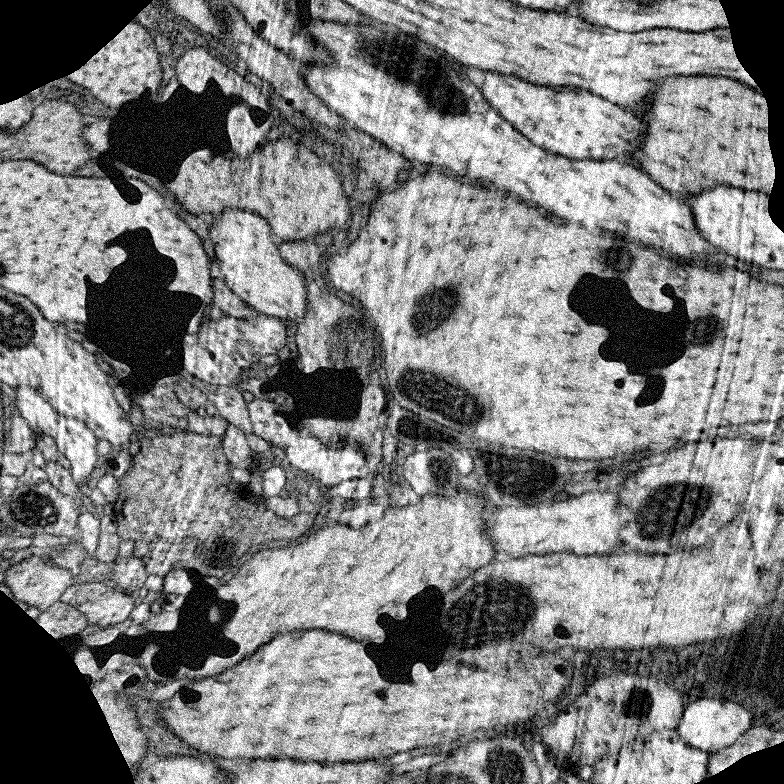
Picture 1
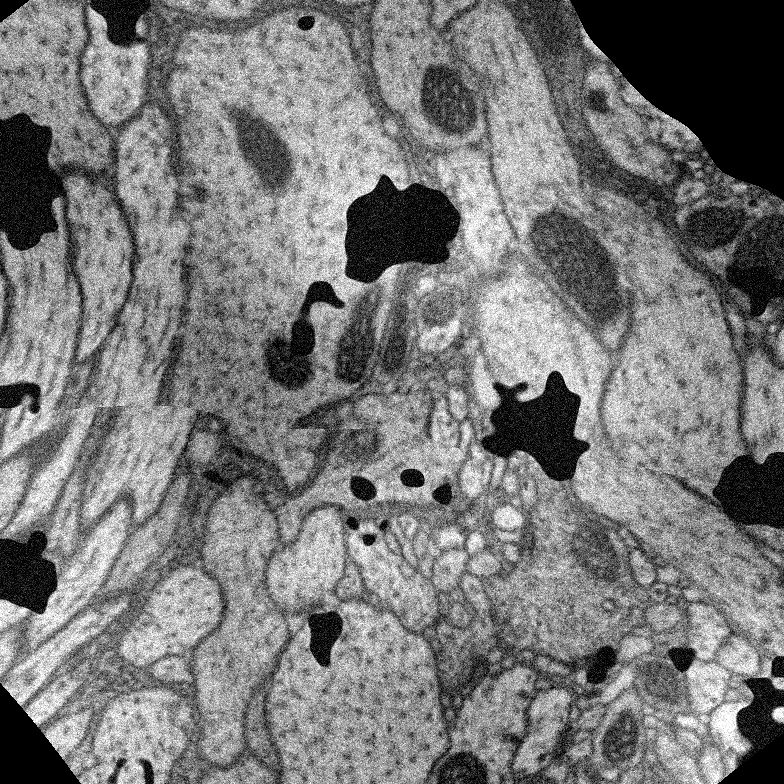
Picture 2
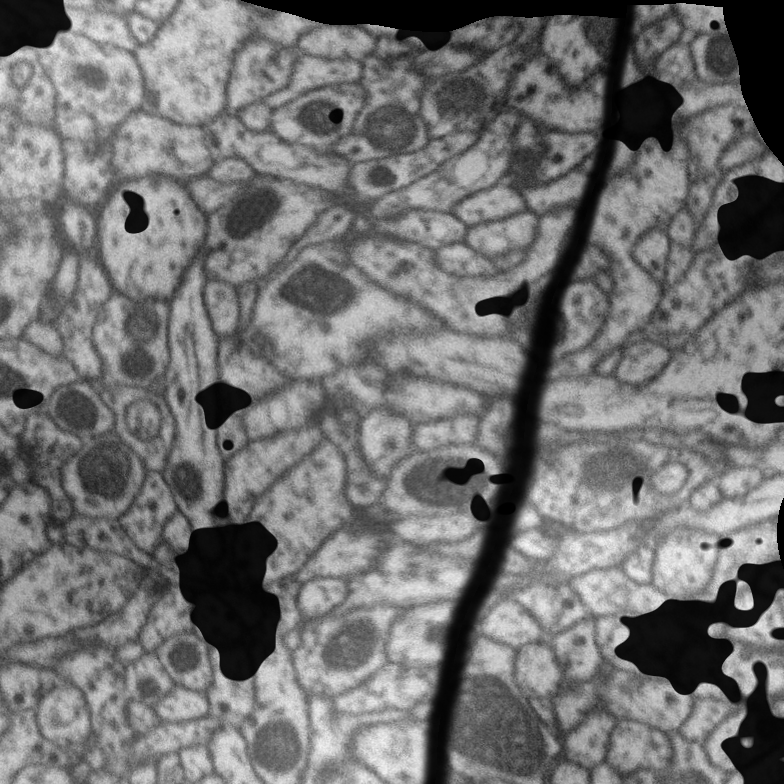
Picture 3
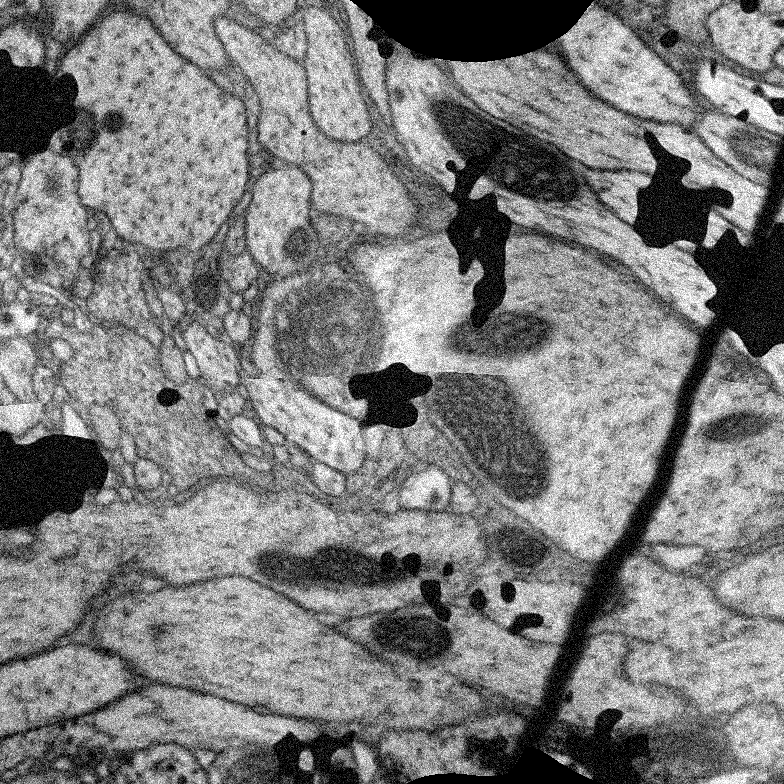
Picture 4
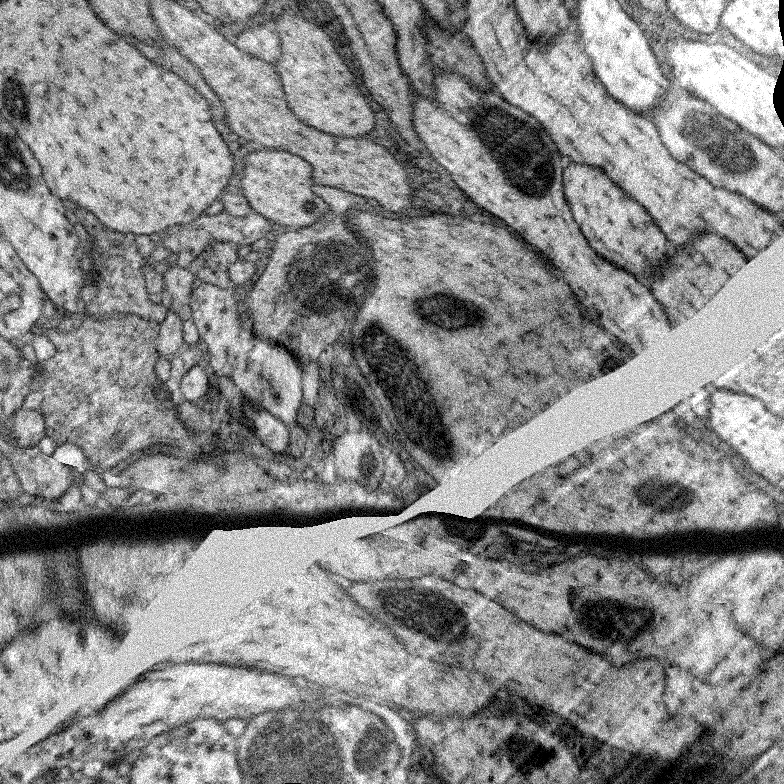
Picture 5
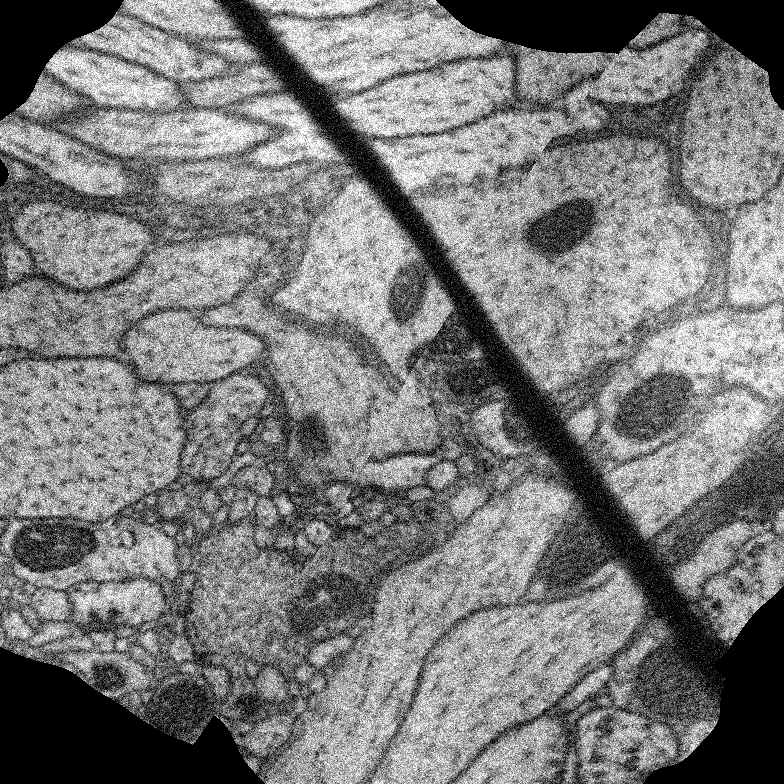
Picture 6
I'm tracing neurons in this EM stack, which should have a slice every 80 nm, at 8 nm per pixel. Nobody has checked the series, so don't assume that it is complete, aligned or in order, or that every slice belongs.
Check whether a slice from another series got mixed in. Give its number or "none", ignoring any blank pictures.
3

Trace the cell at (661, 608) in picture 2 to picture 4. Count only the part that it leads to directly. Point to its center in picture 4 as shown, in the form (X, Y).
(105, 424)

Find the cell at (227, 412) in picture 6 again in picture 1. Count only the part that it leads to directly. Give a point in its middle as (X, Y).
(228, 347)

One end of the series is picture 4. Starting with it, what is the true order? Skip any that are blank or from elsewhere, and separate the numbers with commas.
4, 5, 1, 2, 6

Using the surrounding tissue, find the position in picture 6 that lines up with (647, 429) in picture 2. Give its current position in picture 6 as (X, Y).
(472, 652)

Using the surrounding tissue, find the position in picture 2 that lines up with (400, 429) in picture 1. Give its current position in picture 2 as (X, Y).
(394, 367)

